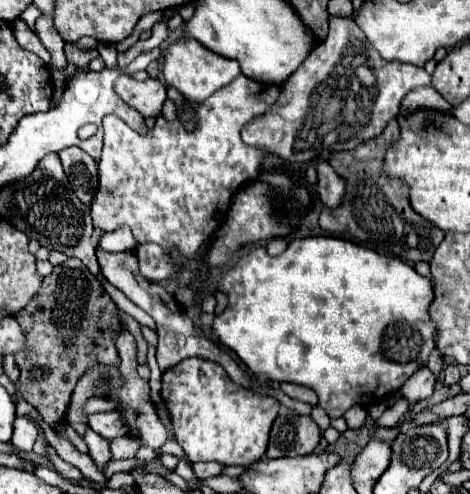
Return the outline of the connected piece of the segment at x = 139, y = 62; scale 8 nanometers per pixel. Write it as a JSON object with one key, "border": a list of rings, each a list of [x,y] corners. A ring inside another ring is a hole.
{"border":[[[154,48],[154,50],[142,52],[142,54],[138,54],[138,56],[130,62],[130,66],[124,70],[124,74],[132,76],[132,74],[138,72],[138,70],[146,70],[146,66],[148,66],[152,60],[156,60],[156,58],[160,58],[160,48]]]}

